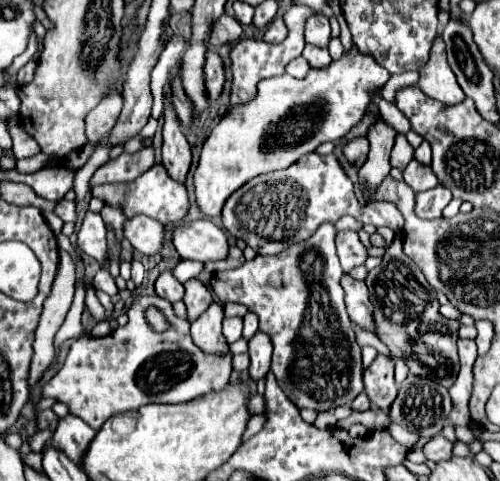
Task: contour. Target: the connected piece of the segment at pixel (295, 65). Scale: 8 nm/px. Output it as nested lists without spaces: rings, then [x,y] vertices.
[[[302,55],[296,57],[296,59],[292,59],[292,61],[286,65],[286,73],[294,75],[294,77],[304,77],[304,75],[308,73],[308,69],[310,69],[310,65],[306,63],[306,59],[304,59]]]

